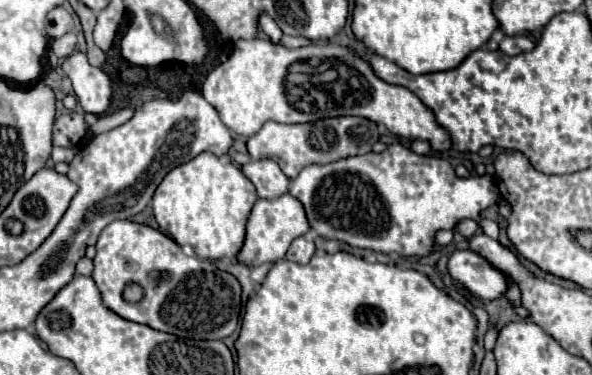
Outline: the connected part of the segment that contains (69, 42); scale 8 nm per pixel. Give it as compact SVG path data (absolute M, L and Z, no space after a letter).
M67 33L67 35L59 37L59 39L55 39L55 41L51 43L51 49L53 49L53 53L55 53L59 59L65 59L65 57L69 57L69 55L75 51L75 45L77 45L75 33Z

